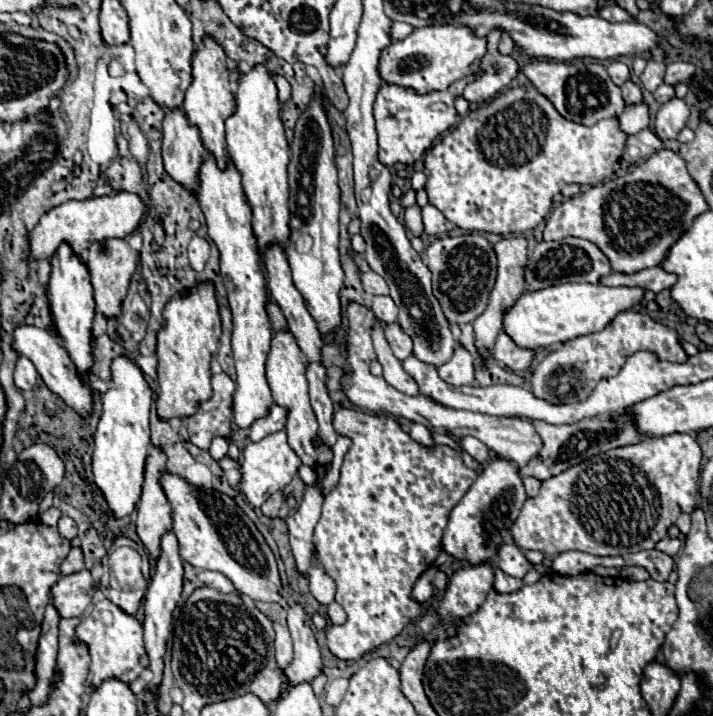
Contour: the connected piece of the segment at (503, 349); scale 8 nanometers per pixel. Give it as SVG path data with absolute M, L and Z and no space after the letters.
M500 332L496 338L496 348L494 348L494 358L504 364L506 368L518 372L518 370L526 370L532 360L536 356L536 350L530 348L518 348L510 336L506 336L506 332Z

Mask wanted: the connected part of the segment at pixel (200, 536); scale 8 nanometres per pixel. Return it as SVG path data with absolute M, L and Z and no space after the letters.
M168 472L162 476L162 488L174 508L172 530L180 542L180 556L188 564L222 572L238 592L252 600L280 602L282 586L276 558L264 536L242 510L238 520L238 506L230 496L214 490L200 490Z

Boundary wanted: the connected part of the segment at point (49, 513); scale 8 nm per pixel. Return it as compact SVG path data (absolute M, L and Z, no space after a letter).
M52 506L52 508L48 508L46 512L40 514L40 522L48 524L48 526L56 526L56 522L60 520L60 516L62 516L62 512L56 506Z

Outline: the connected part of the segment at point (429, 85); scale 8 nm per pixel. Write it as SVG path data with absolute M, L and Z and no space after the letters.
M424 26L416 28L408 38L388 44L382 50L378 72L384 84L398 84L402 88L414 88L418 94L446 90L462 76L474 74L480 66L480 58L486 54L486 38L476 38L468 26Z

